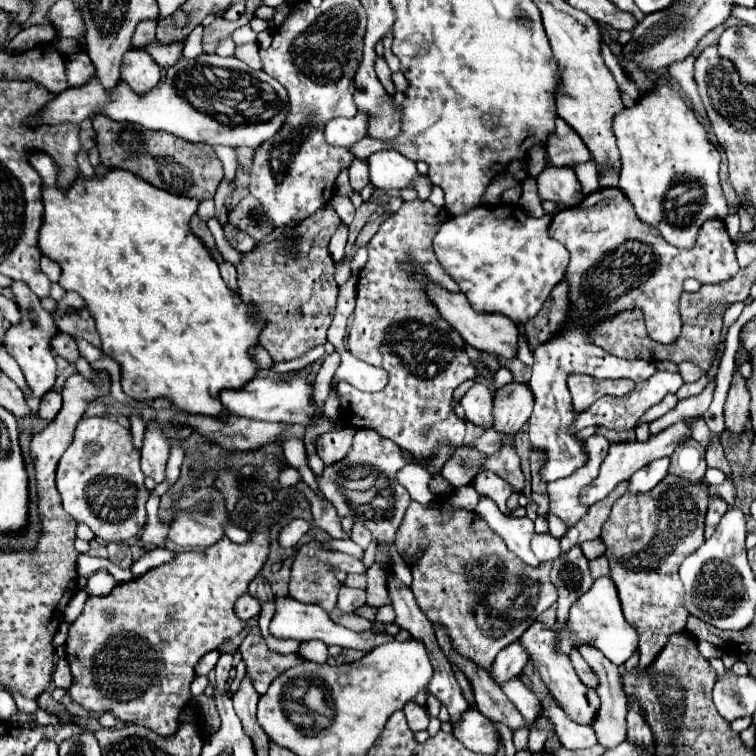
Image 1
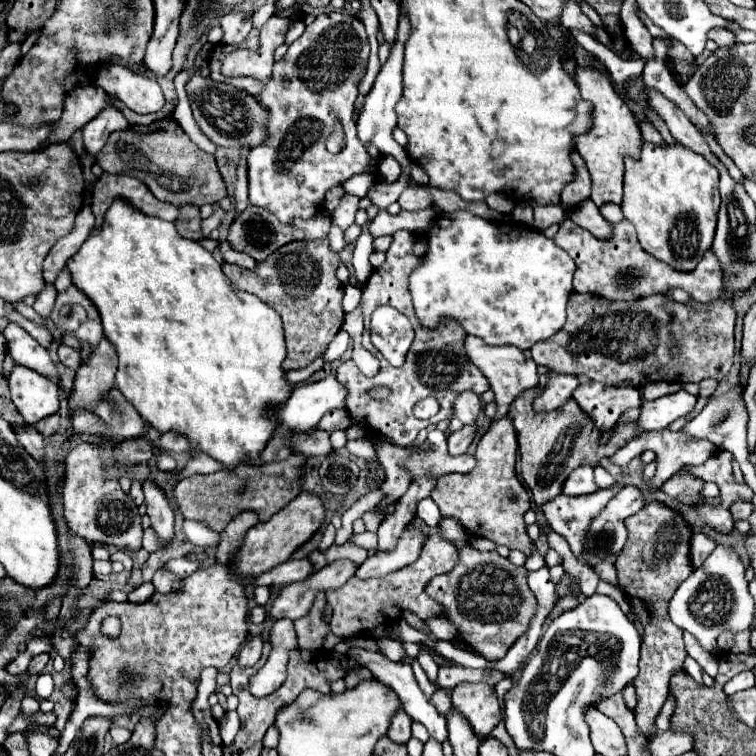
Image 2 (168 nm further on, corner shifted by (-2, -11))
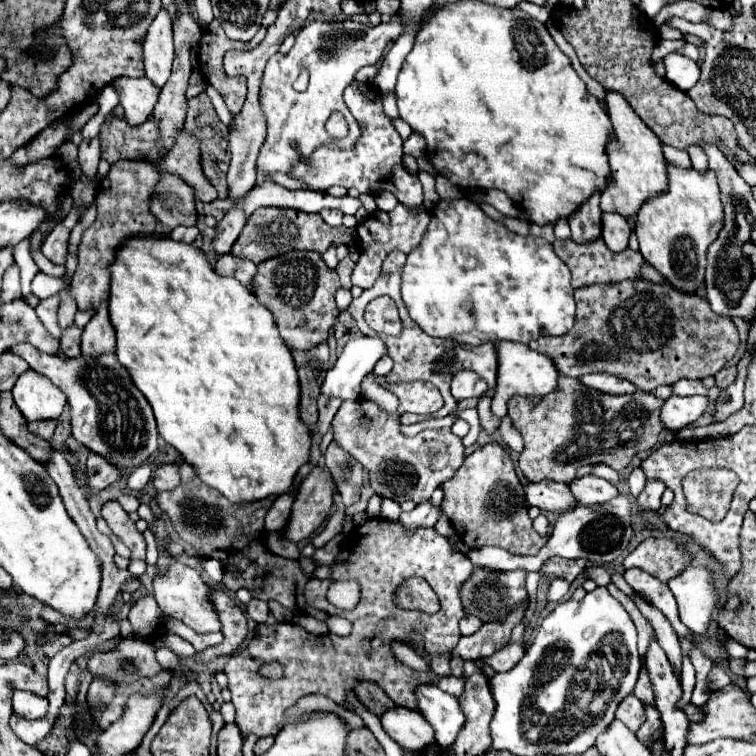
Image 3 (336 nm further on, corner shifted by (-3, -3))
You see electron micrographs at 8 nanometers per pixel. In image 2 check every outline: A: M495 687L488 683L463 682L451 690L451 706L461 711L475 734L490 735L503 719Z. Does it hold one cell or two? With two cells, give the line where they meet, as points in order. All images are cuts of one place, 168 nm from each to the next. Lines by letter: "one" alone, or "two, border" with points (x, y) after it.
A: one

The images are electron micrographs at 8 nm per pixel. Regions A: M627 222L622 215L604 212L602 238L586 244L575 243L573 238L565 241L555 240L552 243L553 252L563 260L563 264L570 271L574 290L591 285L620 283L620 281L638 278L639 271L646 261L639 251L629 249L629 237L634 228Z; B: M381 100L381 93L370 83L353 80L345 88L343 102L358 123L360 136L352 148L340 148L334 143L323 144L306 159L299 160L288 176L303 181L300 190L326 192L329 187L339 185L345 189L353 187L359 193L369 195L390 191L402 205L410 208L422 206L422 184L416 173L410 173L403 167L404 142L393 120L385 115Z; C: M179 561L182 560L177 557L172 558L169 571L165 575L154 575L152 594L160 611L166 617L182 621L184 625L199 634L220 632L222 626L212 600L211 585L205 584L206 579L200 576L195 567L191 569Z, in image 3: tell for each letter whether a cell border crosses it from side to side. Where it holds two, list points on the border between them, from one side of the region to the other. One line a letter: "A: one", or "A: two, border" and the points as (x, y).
A: two, border (602, 238), (601, 240), (604, 245), (615, 253), (628, 248)
B: one
C: one

